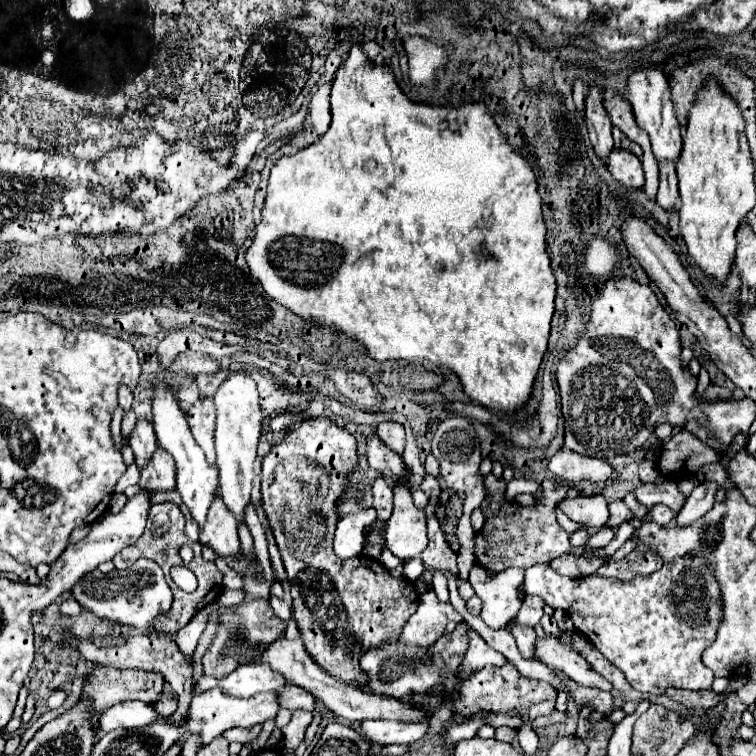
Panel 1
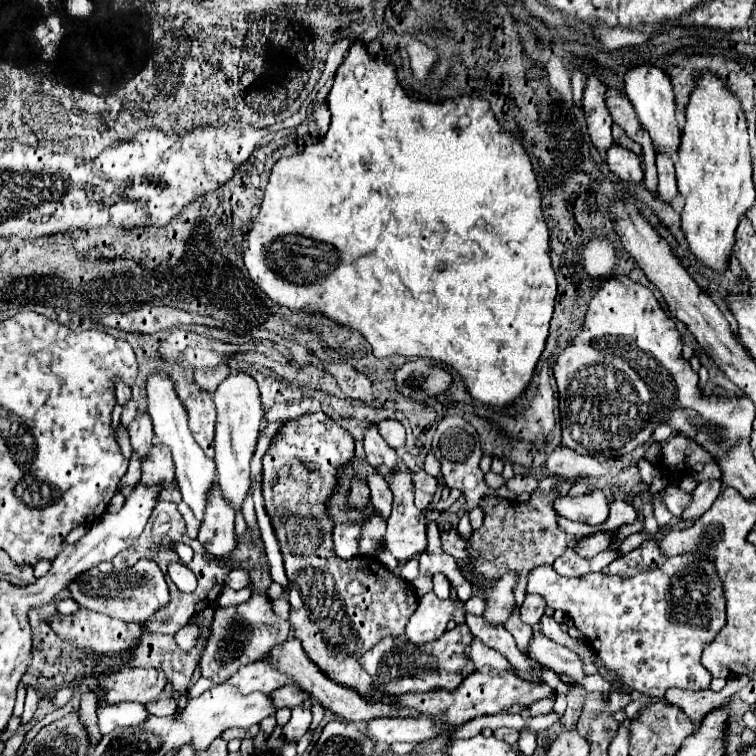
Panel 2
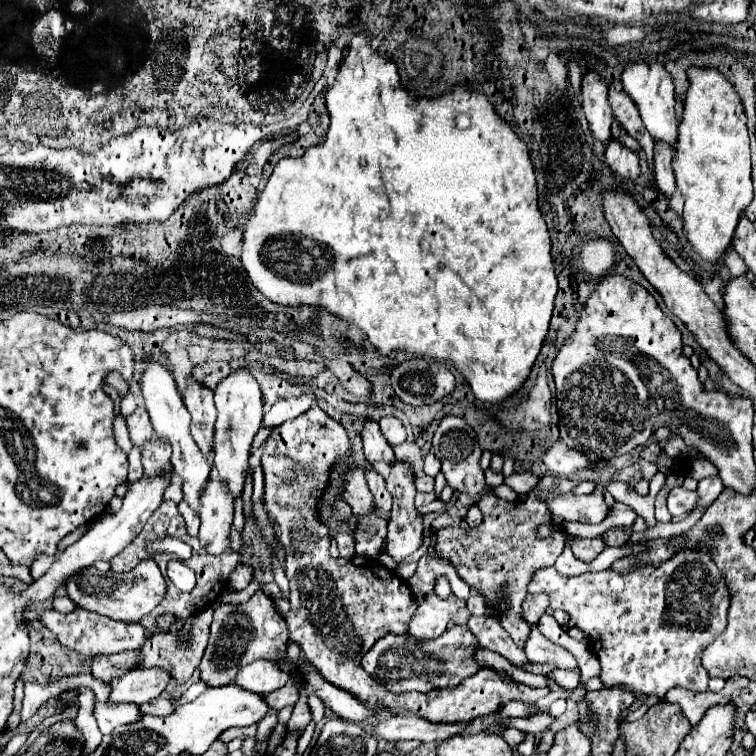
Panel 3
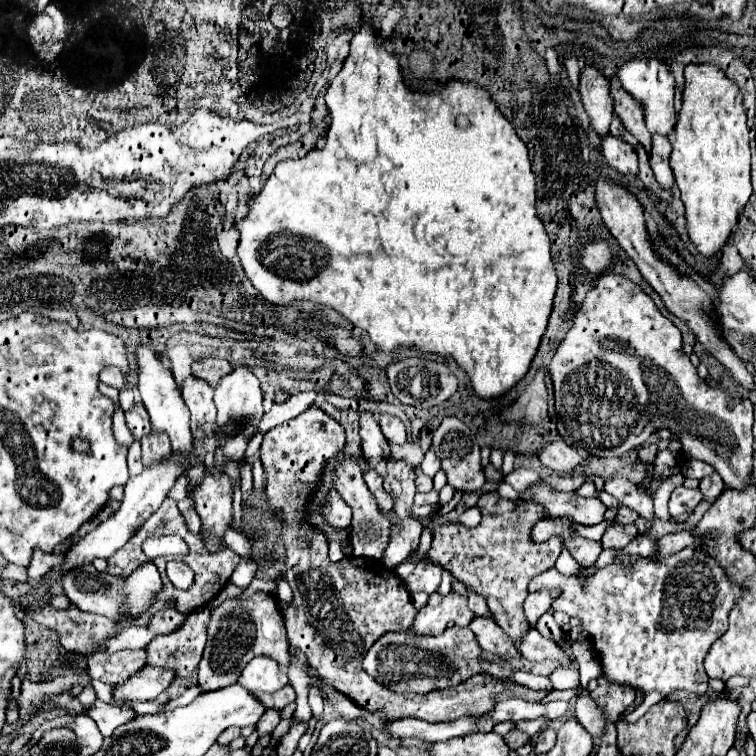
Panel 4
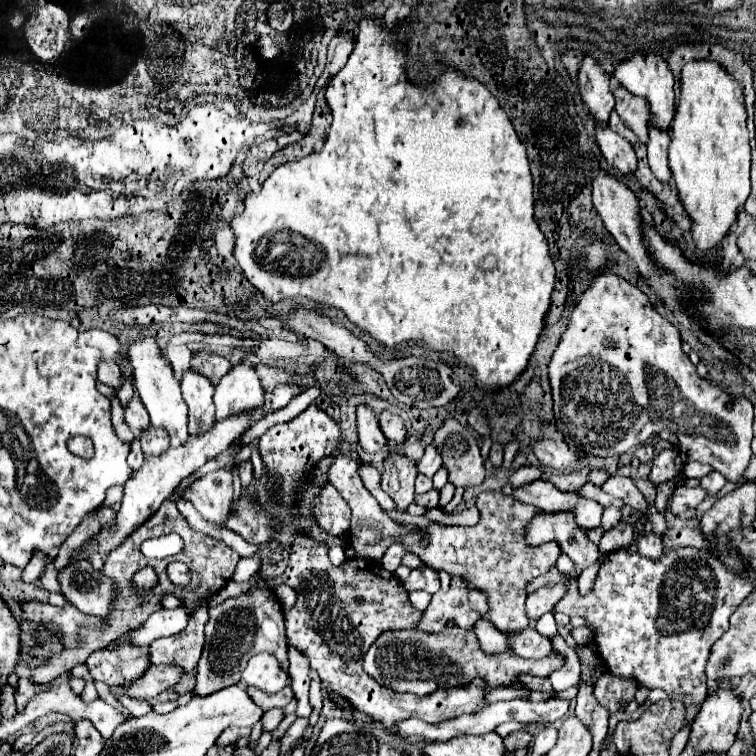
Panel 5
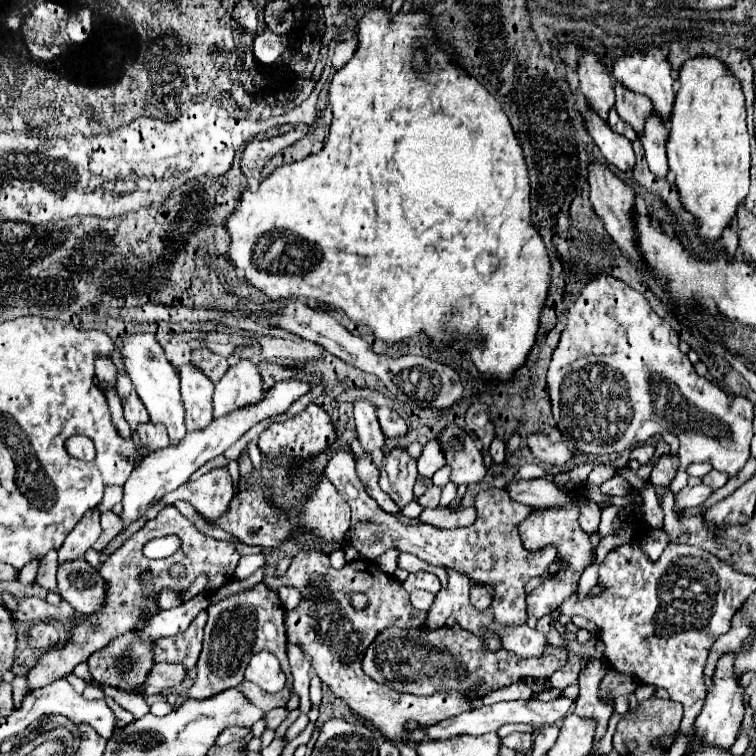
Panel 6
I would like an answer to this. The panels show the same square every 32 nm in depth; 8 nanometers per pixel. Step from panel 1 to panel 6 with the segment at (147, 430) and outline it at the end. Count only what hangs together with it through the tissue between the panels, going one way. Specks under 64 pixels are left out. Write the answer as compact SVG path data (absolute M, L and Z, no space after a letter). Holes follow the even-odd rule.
M132 392L126 400L122 400L122 406L124 406L124 418L132 430L136 430L140 424L148 422L148 412L146 412L144 404L140 404L140 398L136 396L136 392Z

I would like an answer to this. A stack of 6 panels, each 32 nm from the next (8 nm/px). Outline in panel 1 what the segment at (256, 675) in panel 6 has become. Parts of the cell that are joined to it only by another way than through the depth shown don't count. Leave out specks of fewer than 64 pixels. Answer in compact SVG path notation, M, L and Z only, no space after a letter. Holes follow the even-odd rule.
M242 664L240 668L236 668L236 672L230 672L220 680L212 676L202 676L196 684L196 694L218 686L222 688L222 692L228 692L228 696L248 698L254 696L256 692L278 690L284 686L284 682L286 678L266 664Z

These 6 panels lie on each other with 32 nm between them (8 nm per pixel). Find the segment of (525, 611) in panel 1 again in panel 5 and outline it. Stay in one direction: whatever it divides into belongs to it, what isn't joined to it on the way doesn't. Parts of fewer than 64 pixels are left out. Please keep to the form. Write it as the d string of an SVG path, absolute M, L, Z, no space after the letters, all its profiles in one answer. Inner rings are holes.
M544 586L532 594L528 594L526 598L526 614L528 620L538 620L542 614L550 612L554 608L554 604L564 596L564 586Z

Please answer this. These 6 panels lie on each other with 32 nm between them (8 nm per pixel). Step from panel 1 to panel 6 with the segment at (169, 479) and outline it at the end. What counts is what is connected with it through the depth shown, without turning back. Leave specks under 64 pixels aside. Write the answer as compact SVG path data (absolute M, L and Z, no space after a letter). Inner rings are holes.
M152 422L142 424L138 428L138 436L140 436L142 446L148 452L158 452L160 448L166 448L170 444L168 434L166 434L166 428L162 424L152 424Z

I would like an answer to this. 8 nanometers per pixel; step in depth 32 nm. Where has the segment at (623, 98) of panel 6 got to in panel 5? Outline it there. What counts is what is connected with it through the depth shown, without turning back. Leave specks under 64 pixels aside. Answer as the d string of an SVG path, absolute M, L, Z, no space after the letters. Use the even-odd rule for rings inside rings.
M618 86L614 90L616 98L616 112L622 118L622 122L636 134L636 138L646 144L648 142L648 102L630 94L626 88Z

